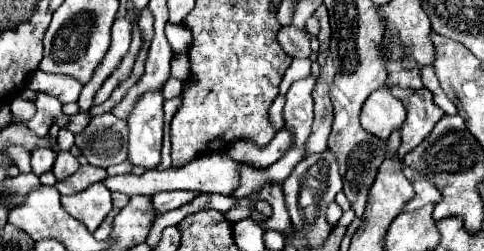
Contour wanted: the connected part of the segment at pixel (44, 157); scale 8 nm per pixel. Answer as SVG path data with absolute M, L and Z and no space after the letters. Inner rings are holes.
M47 147L35 149L35 151L31 153L33 173L35 173L35 175L43 175L43 173L51 171L51 169L53 169L53 163L55 163L55 157L57 157L57 155L55 155L53 149L47 149Z

